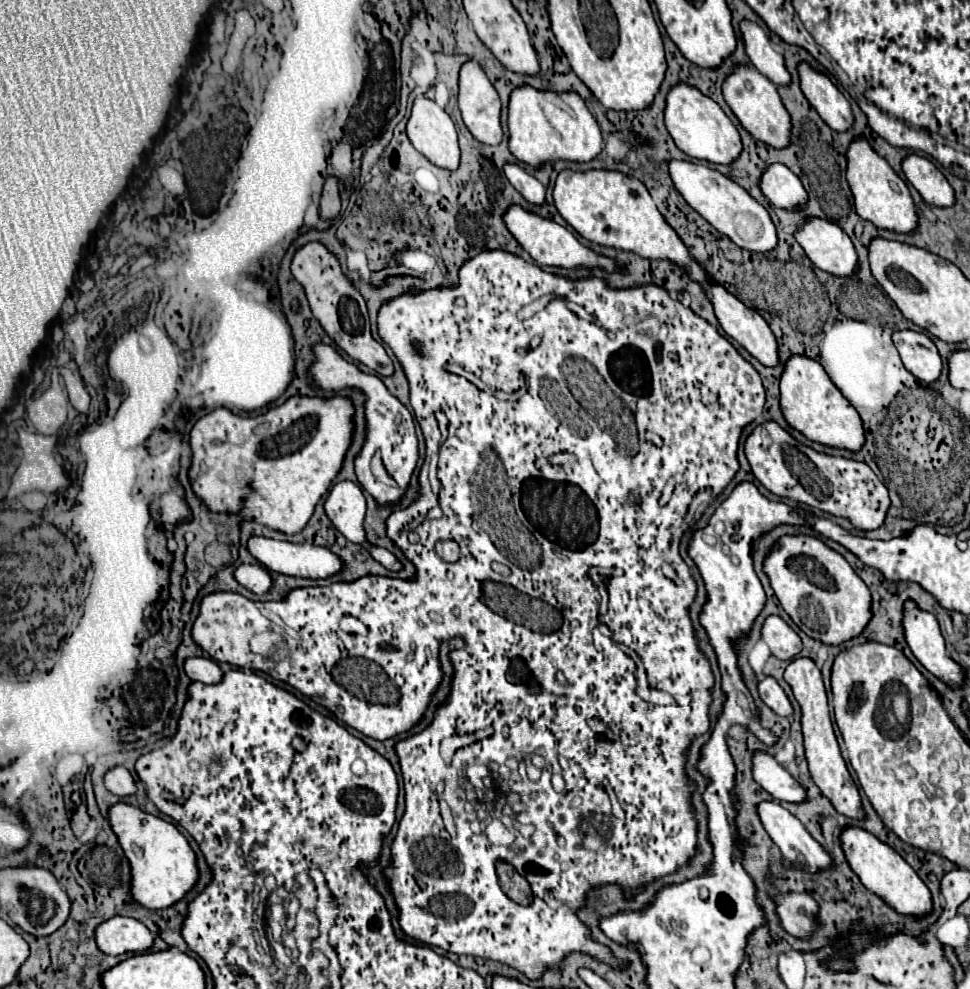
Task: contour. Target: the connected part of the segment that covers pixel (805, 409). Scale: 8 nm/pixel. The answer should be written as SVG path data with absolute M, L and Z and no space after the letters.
M792 354L784 364L780 376L780 406L788 424L814 442L852 452L860 450L864 444L864 428L856 408L834 386L822 364L804 354Z

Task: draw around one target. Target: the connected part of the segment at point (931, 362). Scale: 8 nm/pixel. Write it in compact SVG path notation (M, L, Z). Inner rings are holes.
M896 330L892 334L892 342L902 358L904 368L918 380L934 382L940 376L942 358L926 334L914 330Z

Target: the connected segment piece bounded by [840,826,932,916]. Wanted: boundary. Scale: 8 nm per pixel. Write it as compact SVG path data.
M844 826L840 832L840 846L844 848L844 856L852 872L860 878L860 882L870 892L884 898L892 908L896 908L902 914L914 914L914 916L924 916L932 910L932 898L928 886L920 880L920 876L896 850L878 840L874 834L858 826Z

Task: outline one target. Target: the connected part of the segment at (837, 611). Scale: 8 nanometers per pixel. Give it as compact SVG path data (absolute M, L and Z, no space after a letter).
M786 534L764 558L770 586L792 622L824 644L842 644L862 632L870 620L870 590L850 564L822 540L806 534Z

